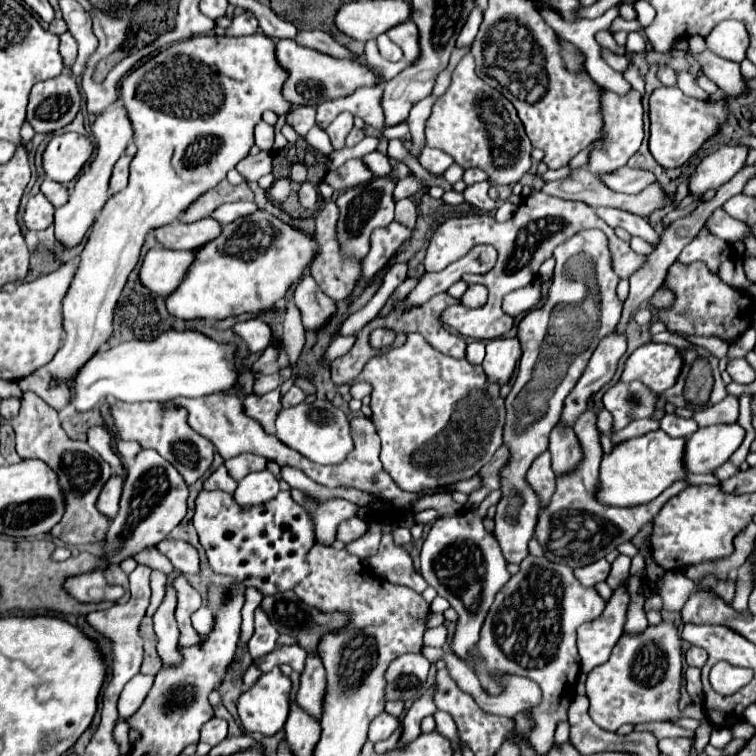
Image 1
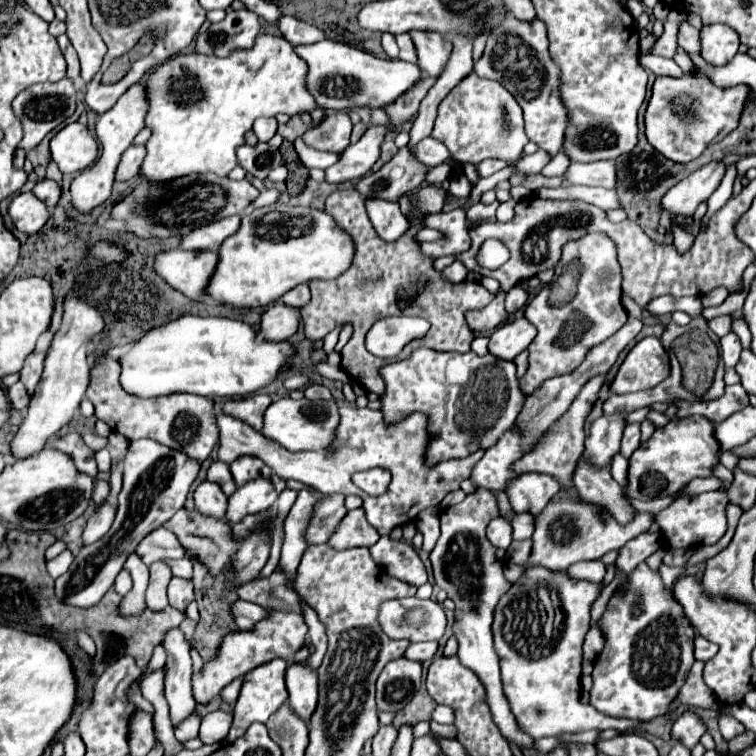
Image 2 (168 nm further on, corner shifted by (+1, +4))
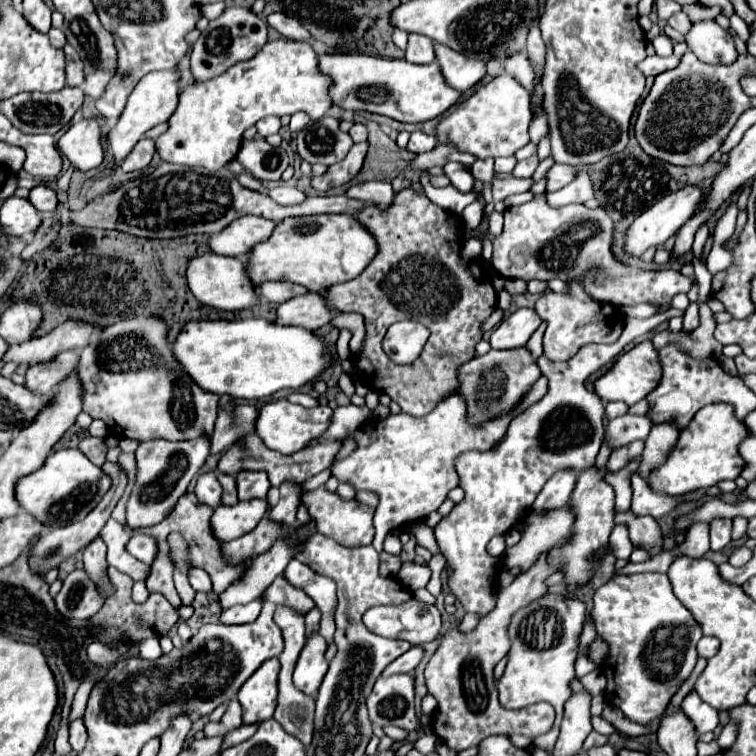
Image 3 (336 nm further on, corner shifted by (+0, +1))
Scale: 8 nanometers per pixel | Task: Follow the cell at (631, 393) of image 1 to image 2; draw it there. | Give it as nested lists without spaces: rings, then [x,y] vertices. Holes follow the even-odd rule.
[[[602,415],[590,427],[584,455],[594,467],[610,467],[612,457],[620,451],[626,415]]]

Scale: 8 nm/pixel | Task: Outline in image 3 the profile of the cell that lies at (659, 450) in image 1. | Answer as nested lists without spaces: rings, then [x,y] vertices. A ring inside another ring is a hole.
[[[711,404],[701,408],[687,428],[679,432],[675,448],[667,460],[653,468],[647,476],[647,484],[655,494],[687,494],[695,490],[707,490],[721,480],[735,480],[743,470],[743,458],[737,452],[739,442],[747,436],[743,422],[733,416],[733,408],[727,404]]]

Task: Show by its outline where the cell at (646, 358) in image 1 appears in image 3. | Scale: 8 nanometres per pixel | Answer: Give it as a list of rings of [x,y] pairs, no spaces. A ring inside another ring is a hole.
[[[645,340],[645,342],[637,344],[633,350],[625,352],[625,354],[613,364],[613,368],[595,382],[595,392],[597,392],[599,398],[605,400],[605,402],[621,400],[621,402],[627,402],[627,404],[635,404],[635,402],[639,402],[641,398],[645,398],[645,396],[659,384],[661,374],[663,374],[663,370],[661,370],[659,352],[655,350],[655,346],[653,346],[651,340]]]

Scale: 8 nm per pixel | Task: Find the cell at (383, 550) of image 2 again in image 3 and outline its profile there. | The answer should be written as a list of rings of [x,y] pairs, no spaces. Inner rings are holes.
[[[403,562],[401,570],[397,572],[397,580],[407,588],[407,590],[417,590],[425,588],[429,582],[431,570],[427,564],[417,564],[417,562]]]

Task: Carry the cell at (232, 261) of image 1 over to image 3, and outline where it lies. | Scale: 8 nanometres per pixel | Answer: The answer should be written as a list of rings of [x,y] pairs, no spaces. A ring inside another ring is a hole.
[[[317,214],[317,216],[303,216],[303,218],[285,218],[283,222],[275,222],[275,230],[271,232],[271,238],[267,242],[255,244],[249,250],[247,260],[247,276],[255,288],[259,288],[263,282],[293,282],[305,286],[309,292],[325,290],[333,284],[341,284],[347,280],[357,278],[365,266],[375,256],[375,240],[351,214]]]

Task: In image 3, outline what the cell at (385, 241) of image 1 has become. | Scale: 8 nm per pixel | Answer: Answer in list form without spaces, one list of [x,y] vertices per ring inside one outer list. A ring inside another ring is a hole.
[[[361,182],[351,186],[347,190],[347,196],[361,202],[371,202],[379,210],[387,210],[387,206],[391,206],[395,198],[395,192],[389,182]]]

